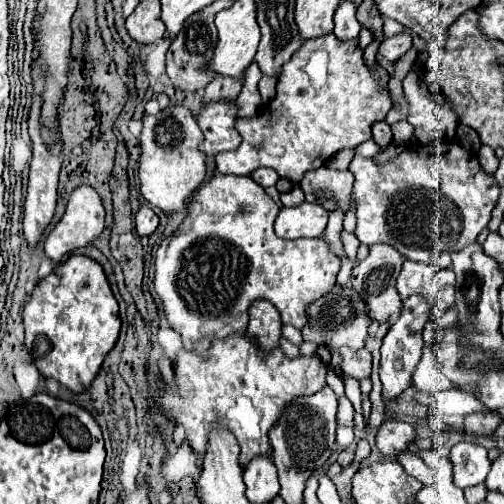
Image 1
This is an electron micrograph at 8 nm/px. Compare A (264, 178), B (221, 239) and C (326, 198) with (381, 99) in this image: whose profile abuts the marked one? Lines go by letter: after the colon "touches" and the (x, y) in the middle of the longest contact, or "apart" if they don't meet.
A: touches (268, 168)
B: touches (234, 175)
C: touches (309, 170)

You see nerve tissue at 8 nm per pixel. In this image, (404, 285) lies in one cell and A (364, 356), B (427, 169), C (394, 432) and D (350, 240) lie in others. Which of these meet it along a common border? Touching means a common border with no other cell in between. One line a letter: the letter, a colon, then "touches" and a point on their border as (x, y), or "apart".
A: apart
B: touches (417, 261)
C: apart
D: apart

